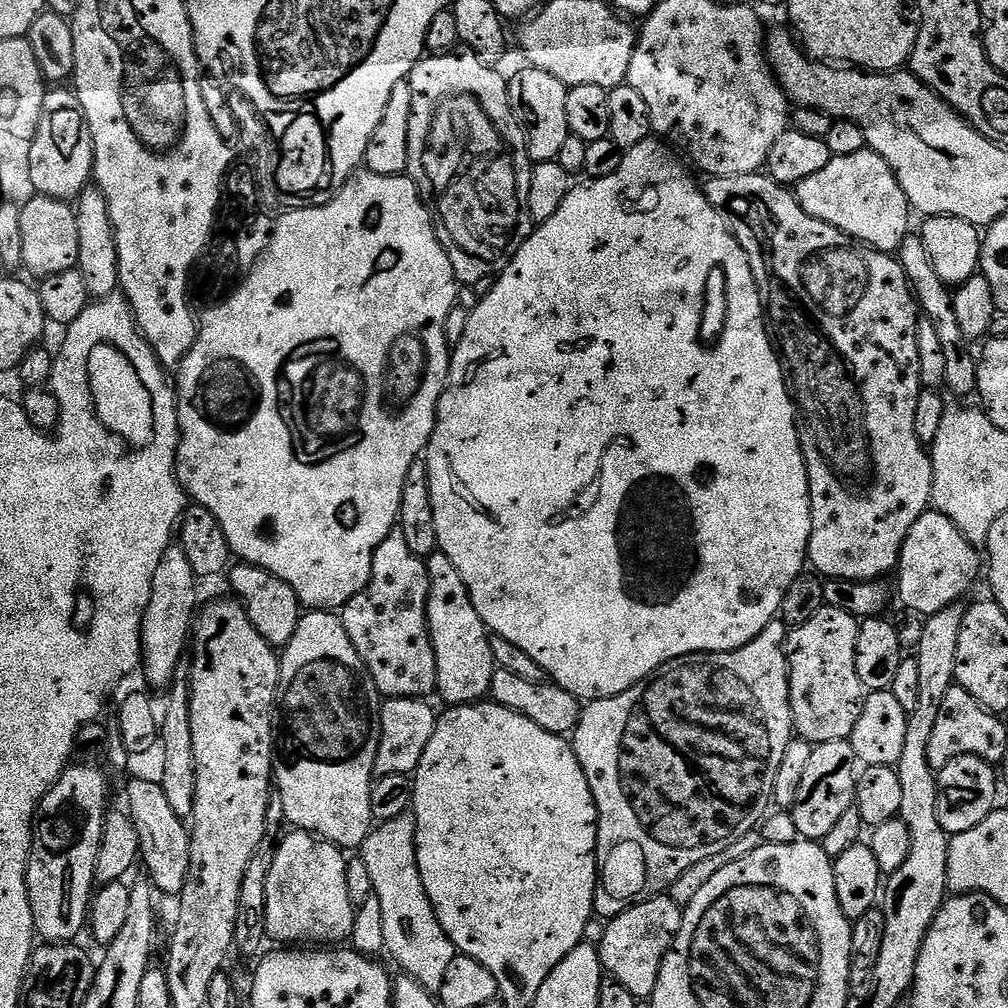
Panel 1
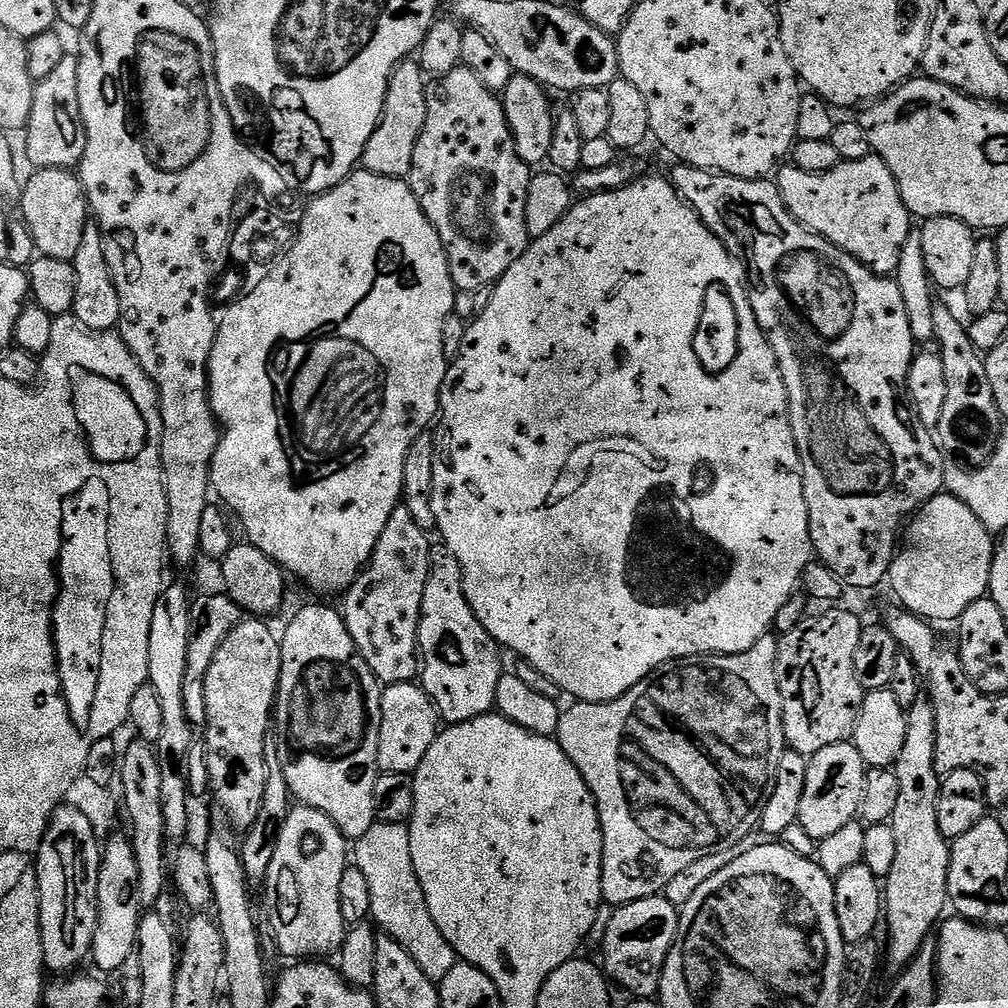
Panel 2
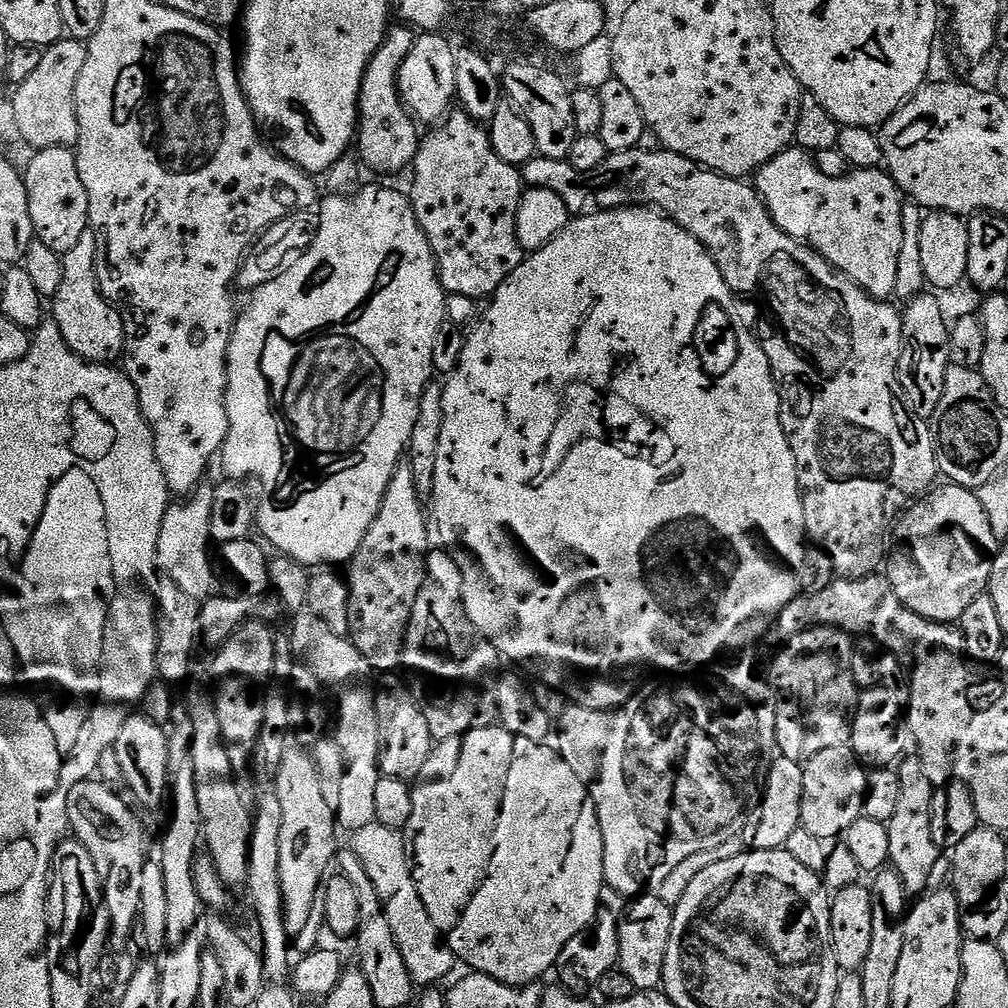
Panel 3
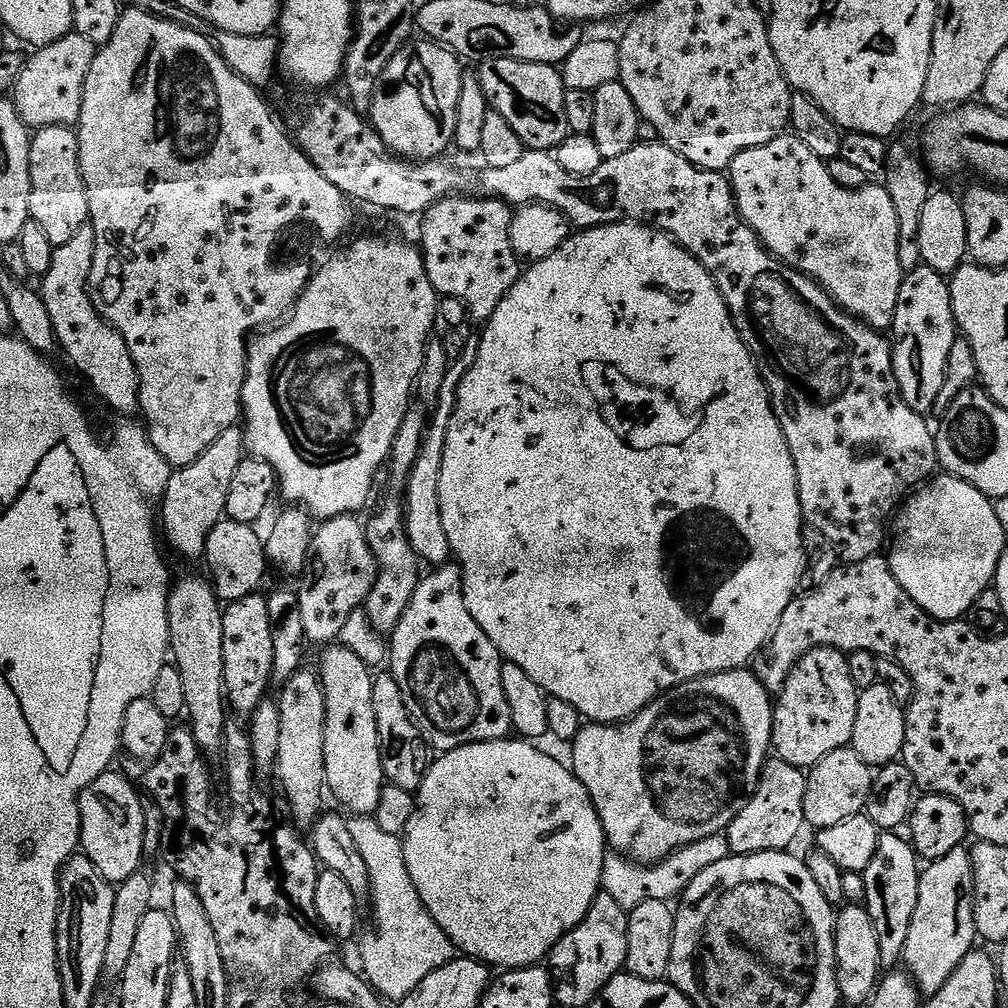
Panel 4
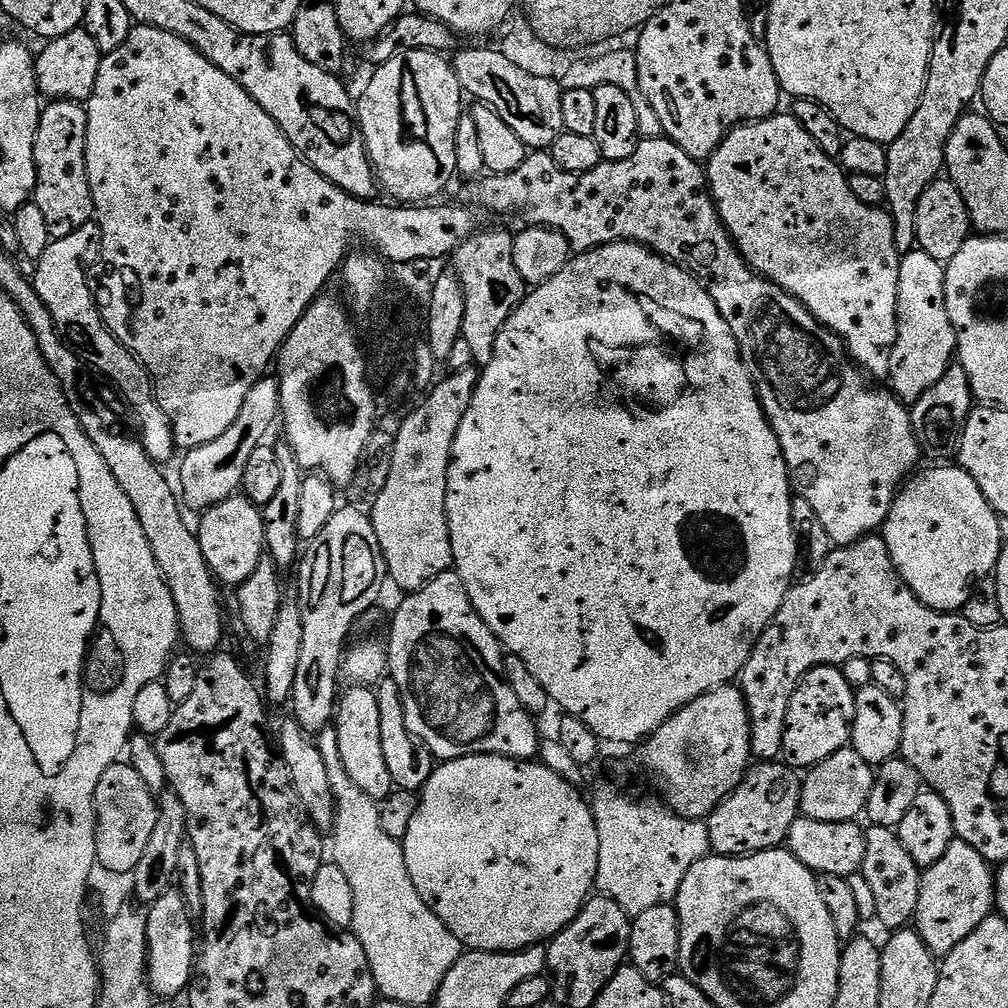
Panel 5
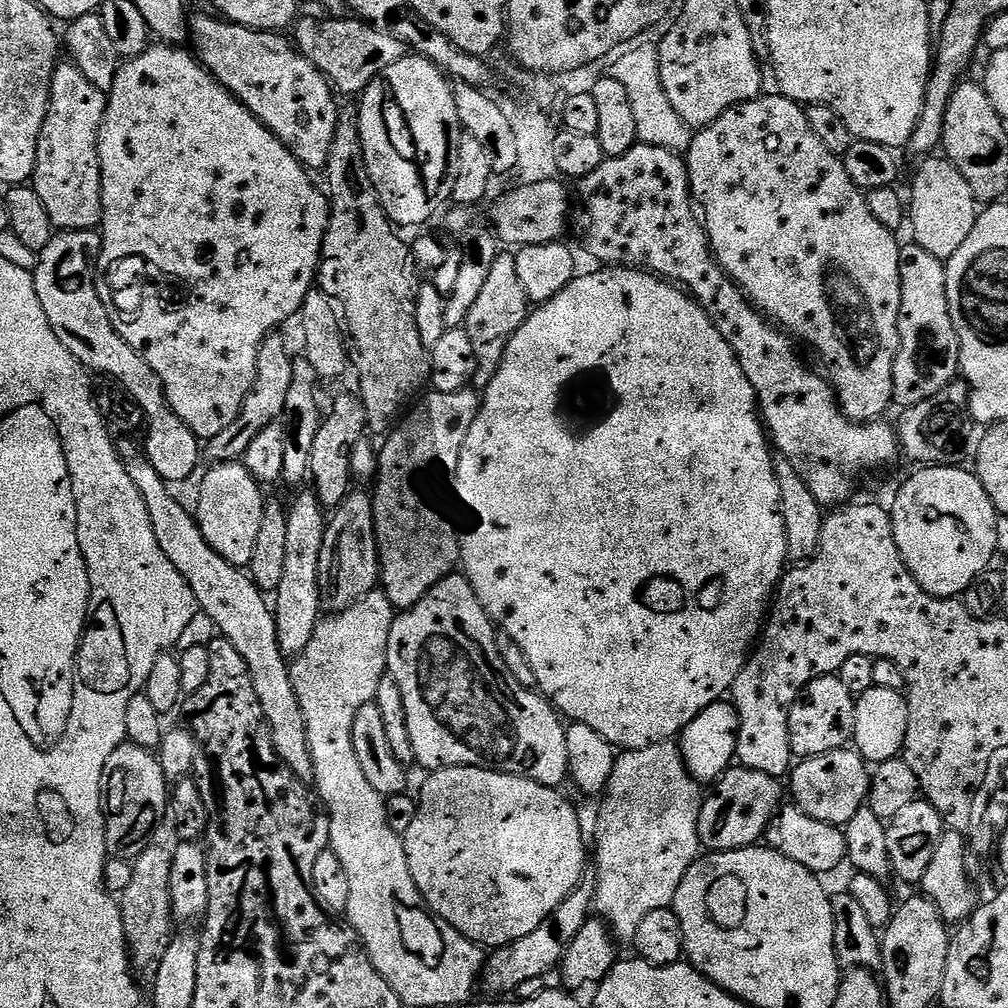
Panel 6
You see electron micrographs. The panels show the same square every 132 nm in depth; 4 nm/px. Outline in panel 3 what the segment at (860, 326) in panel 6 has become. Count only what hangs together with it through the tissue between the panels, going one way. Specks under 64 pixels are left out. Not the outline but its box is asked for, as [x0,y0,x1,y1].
[754,146,905,301]

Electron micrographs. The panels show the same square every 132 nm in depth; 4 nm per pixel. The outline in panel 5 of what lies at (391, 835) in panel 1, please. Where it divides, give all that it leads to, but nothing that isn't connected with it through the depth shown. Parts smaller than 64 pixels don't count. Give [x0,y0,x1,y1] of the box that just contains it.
[318,731,462,1006]

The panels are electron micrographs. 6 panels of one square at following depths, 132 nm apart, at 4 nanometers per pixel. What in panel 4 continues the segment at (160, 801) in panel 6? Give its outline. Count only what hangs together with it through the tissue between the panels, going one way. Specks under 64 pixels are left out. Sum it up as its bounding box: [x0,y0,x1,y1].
[80,770,145,886]

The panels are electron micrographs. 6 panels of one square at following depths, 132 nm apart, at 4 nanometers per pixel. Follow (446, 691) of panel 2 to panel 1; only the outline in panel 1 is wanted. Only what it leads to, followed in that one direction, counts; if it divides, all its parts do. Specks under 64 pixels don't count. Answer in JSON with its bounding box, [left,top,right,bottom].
[426,550,496,706]

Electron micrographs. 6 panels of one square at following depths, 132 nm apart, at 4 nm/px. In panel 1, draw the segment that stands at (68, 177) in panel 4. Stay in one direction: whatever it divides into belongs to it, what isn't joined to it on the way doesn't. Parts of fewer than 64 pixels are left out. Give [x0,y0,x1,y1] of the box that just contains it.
[20,194,79,278]

